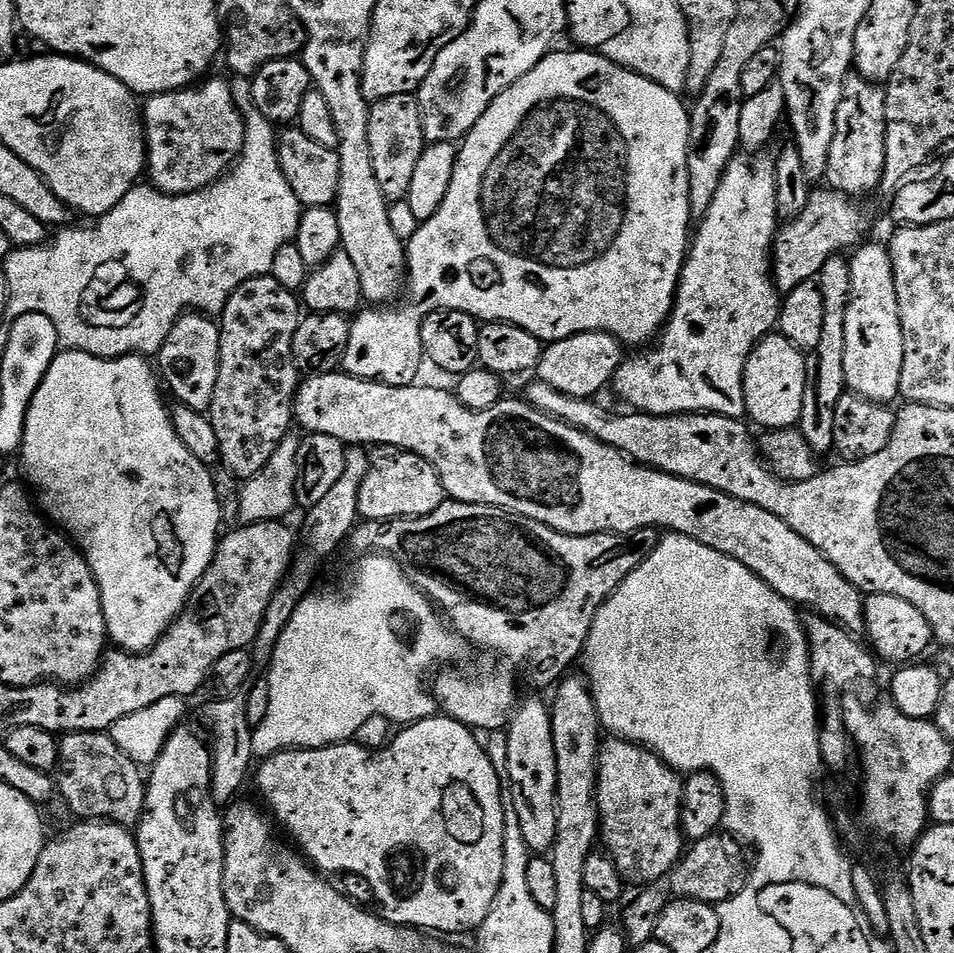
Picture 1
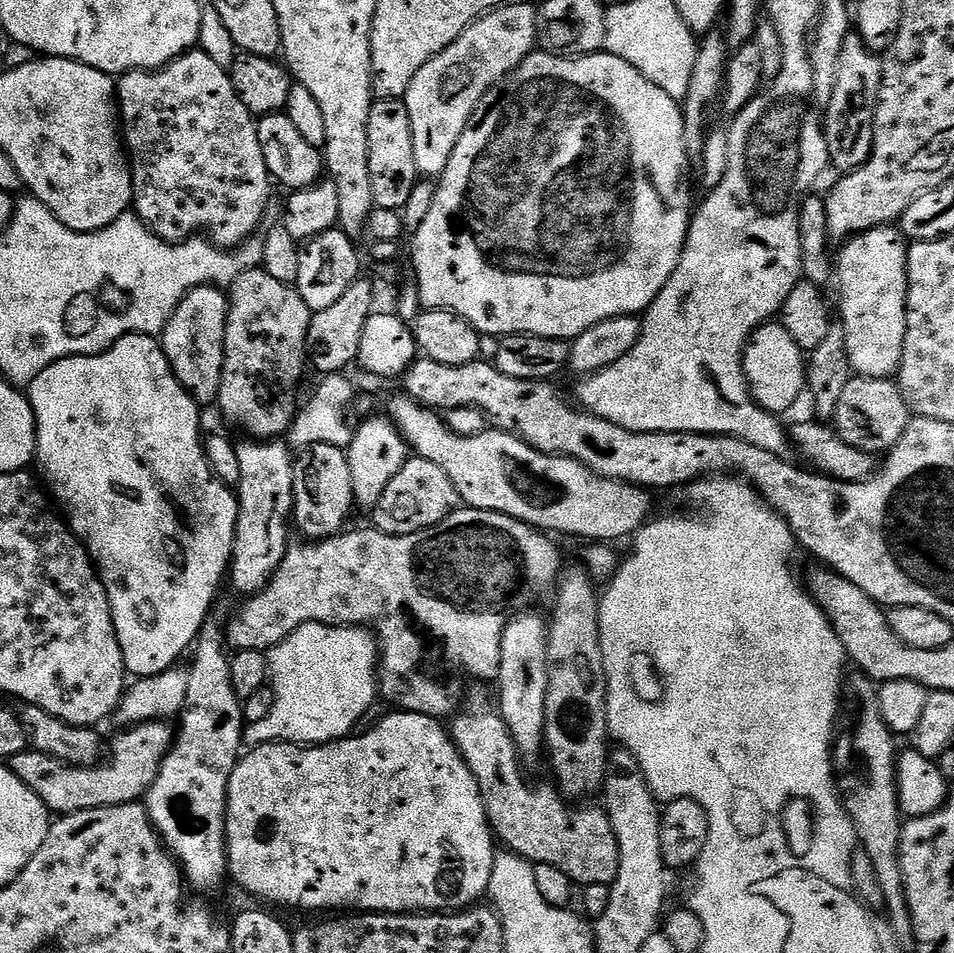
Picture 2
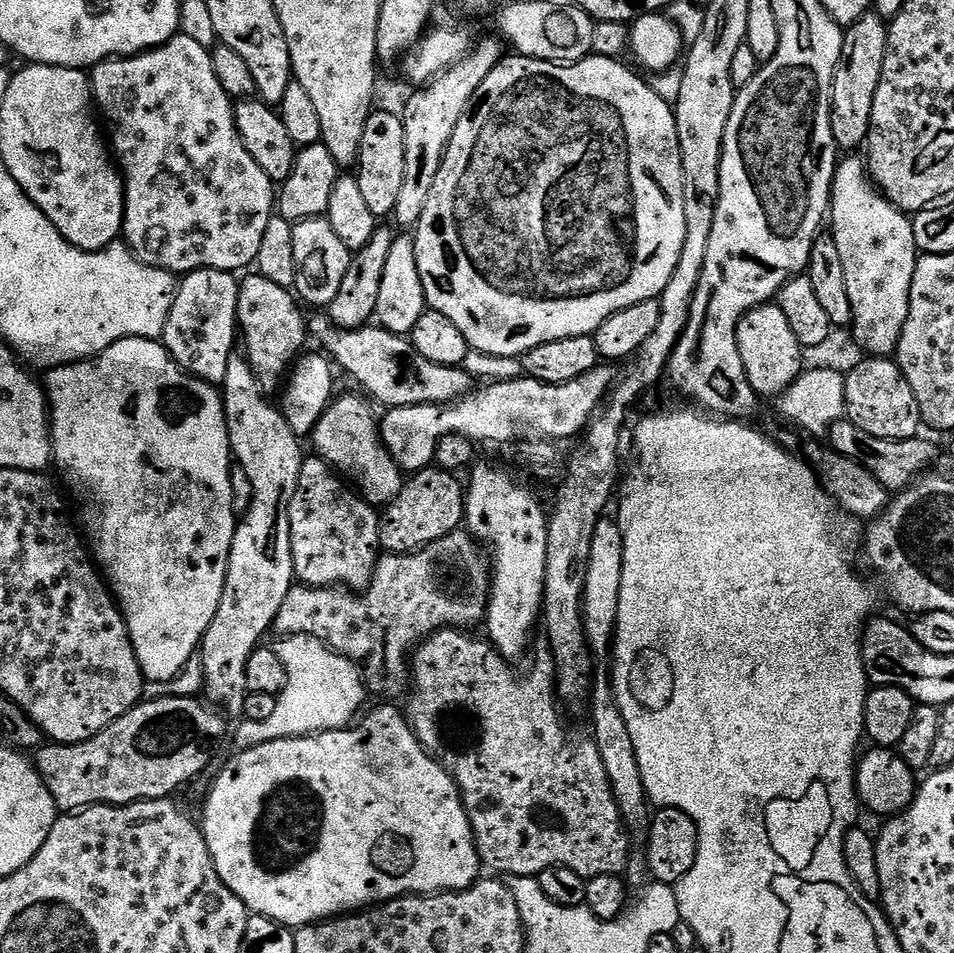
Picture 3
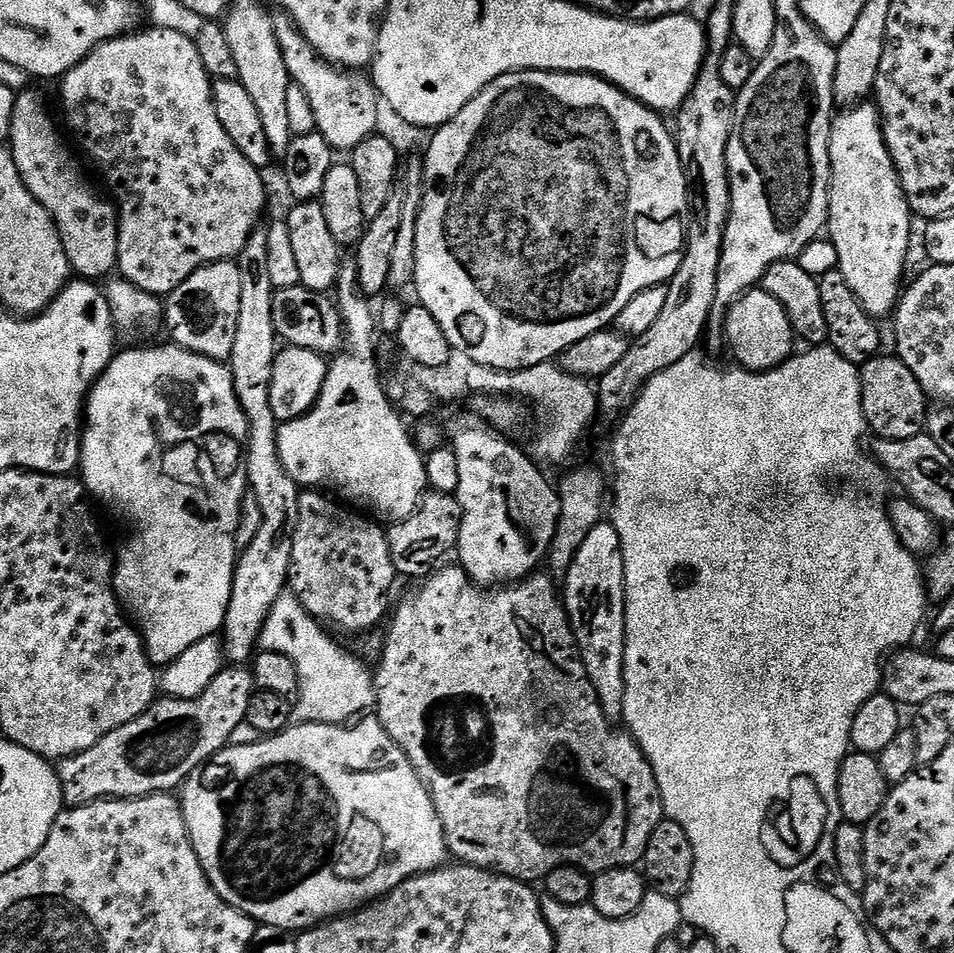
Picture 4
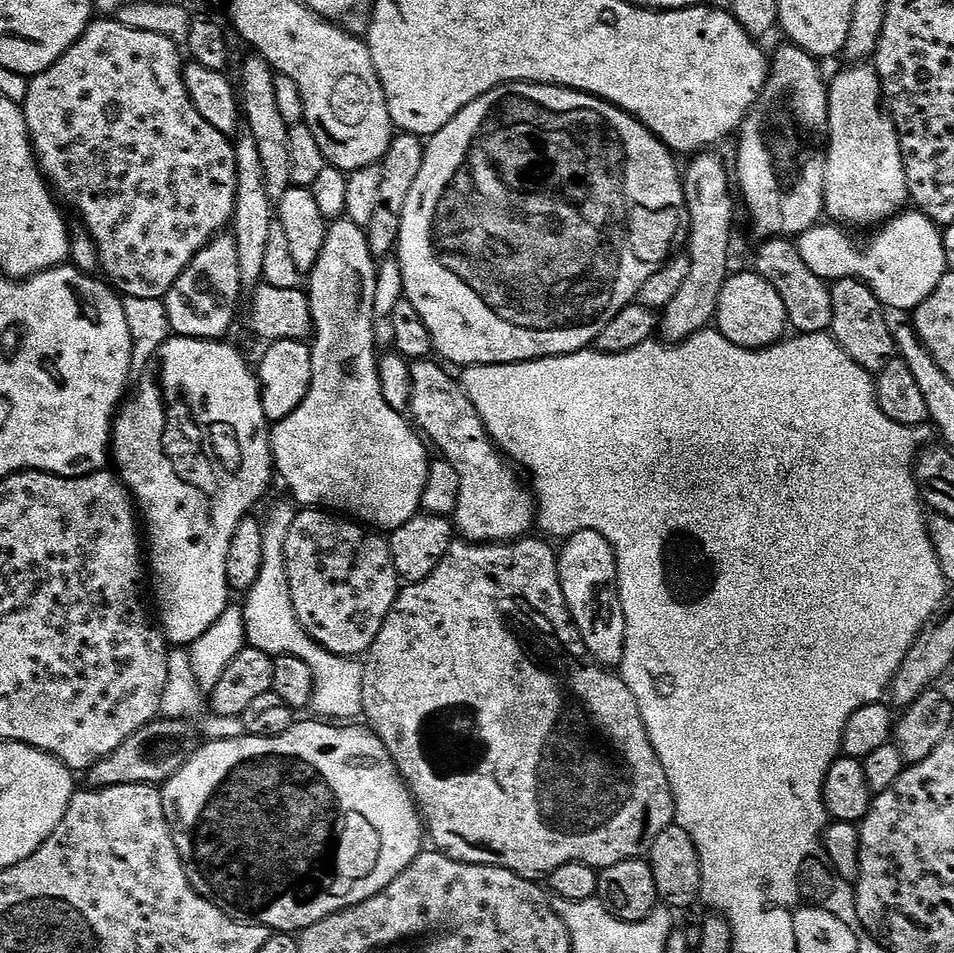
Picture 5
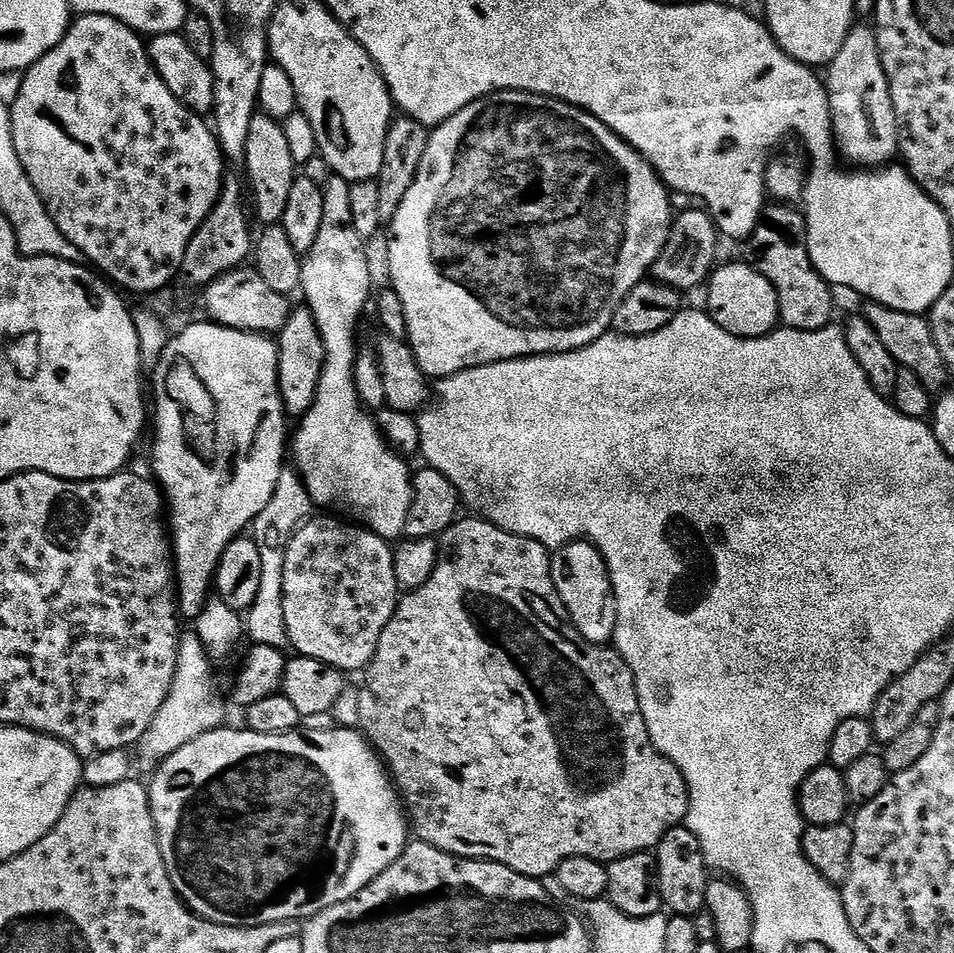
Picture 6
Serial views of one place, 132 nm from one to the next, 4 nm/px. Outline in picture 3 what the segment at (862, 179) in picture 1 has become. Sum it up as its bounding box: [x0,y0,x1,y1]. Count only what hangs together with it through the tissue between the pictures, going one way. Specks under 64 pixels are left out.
[832,10,888,150]

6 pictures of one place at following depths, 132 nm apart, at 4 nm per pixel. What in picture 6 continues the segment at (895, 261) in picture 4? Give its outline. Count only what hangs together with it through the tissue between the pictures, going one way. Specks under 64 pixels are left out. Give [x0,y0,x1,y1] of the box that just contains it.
[826,26,900,170]

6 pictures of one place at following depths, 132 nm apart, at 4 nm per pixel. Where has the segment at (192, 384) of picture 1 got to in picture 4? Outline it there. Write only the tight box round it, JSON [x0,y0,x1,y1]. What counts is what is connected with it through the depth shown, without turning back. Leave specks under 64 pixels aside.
[162,259,242,362]

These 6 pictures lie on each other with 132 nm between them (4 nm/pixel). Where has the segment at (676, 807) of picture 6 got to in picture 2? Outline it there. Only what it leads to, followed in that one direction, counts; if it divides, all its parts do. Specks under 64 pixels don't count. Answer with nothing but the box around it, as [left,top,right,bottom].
[450,708,620,886]

